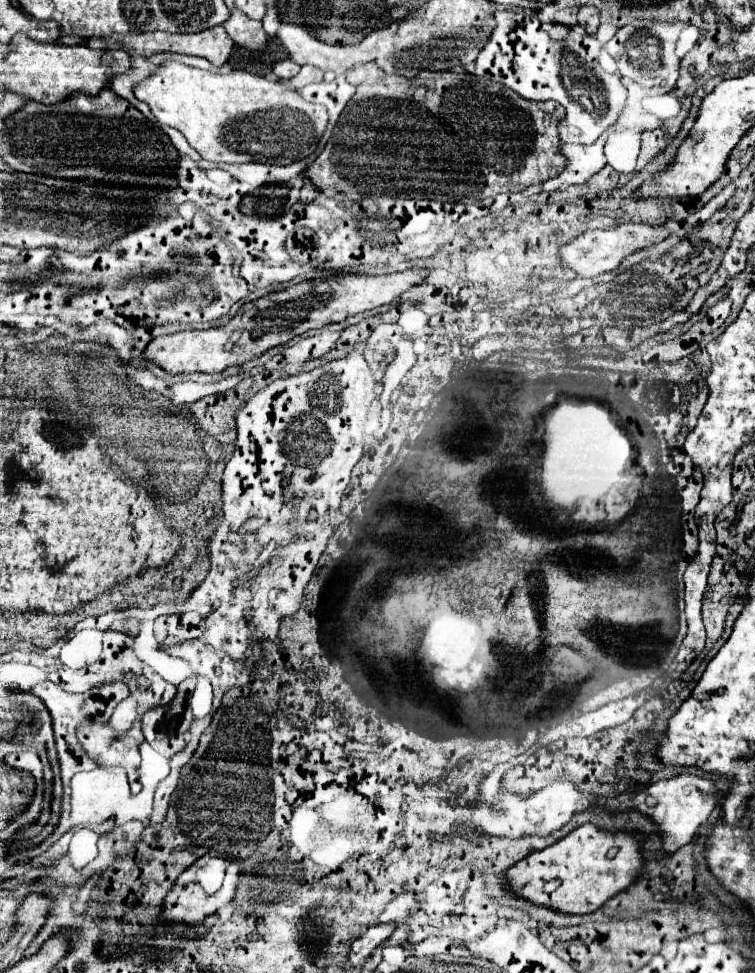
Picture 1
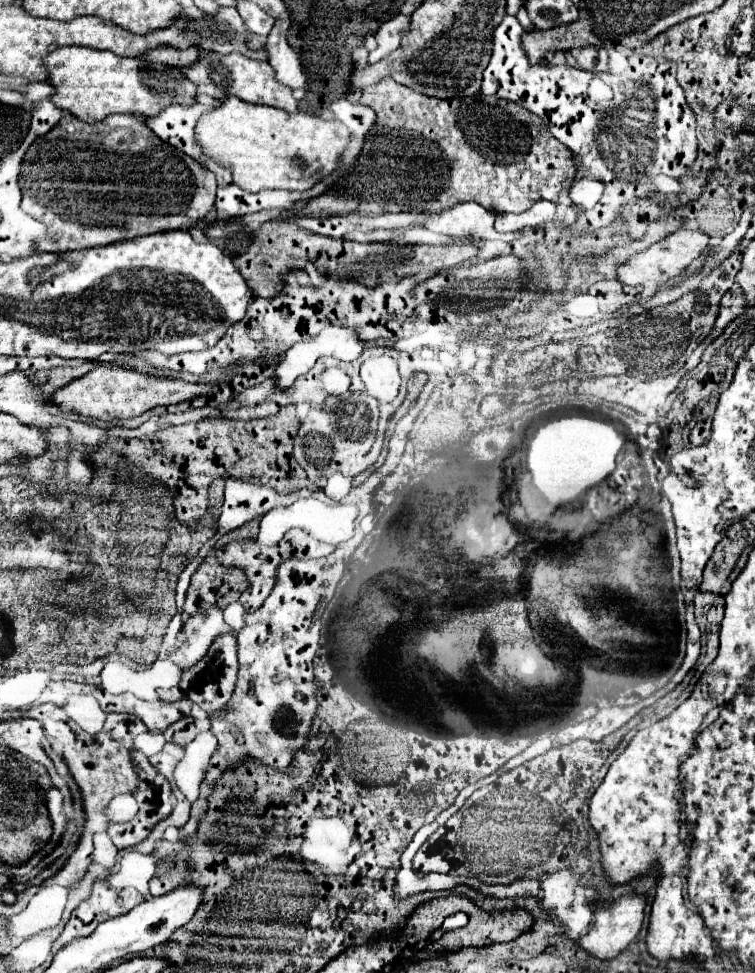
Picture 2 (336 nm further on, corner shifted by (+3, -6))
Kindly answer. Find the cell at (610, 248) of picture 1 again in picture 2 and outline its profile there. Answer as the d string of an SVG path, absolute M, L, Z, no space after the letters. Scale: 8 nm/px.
M698 230L674 232L674 236L668 236L668 238L660 240L652 248L636 254L630 262L622 264L618 268L618 278L620 278L620 282L624 282L628 286L640 286L648 280L664 284L664 282L676 278L684 268L688 268L692 264L692 260L698 258L708 248L708 240L710 240L710 236L706 236L704 232L698 232Z

